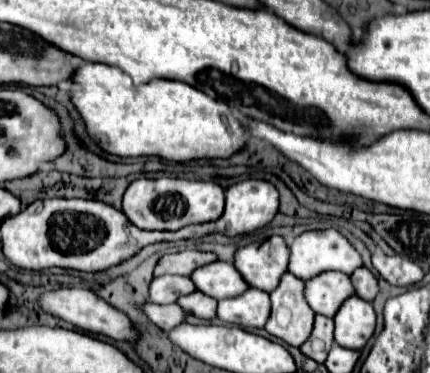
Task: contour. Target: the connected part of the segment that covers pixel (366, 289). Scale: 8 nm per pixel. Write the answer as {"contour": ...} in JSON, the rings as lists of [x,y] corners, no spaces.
{"contour":[[[364,266],[358,268],[350,278],[352,278],[352,282],[354,282],[356,294],[358,294],[362,300],[372,302],[372,300],[378,296],[378,292],[380,292],[378,280],[376,280],[376,276],[374,276],[368,268],[364,268]]]}

